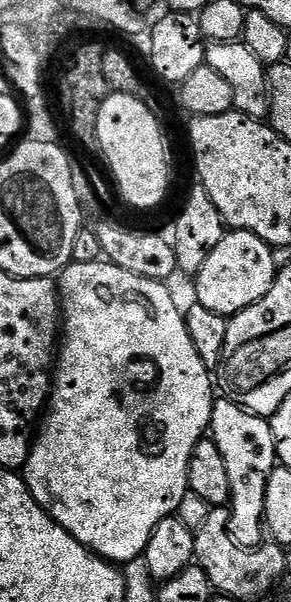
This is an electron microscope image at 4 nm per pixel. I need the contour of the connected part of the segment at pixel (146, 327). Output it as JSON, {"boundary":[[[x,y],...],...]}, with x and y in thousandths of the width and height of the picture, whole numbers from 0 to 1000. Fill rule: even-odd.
{"boundary":[[[357,430],[313,437],[251,434],[203,455],[203,513],[216,522],[216,558],[189,593],[189,625],[175,633],[162,684],[151,688],[134,724],[110,734],[100,759],[79,774],[79,791],[107,822],[155,844],[155,850],[199,872],[213,872],[275,905],[292,905],[313,917],[337,925],[357,925],[378,935],[433,935],[488,924],[526,887],[526,877],[564,859],[605,854],[649,817],[656,749],[670,749],[670,743],[708,724],[732,696],[739,633],[735,628],[732,633],[718,628],[729,626],[725,616],[704,608],[698,596],[684,596],[670,570],[656,570],[625,508],[608,508],[581,477],[564,467],[522,467],[491,463],[491,457],[450,457],[450,450],[423,450],[423,444]]]}

